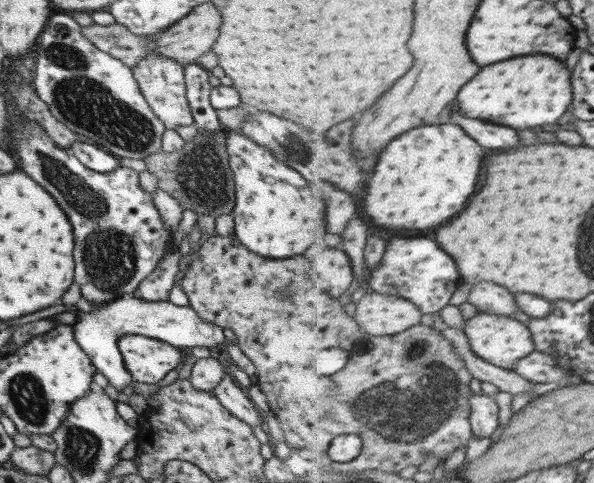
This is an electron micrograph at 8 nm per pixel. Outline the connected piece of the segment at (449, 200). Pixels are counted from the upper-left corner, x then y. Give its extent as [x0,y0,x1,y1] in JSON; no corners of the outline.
[366,124,486,232]

